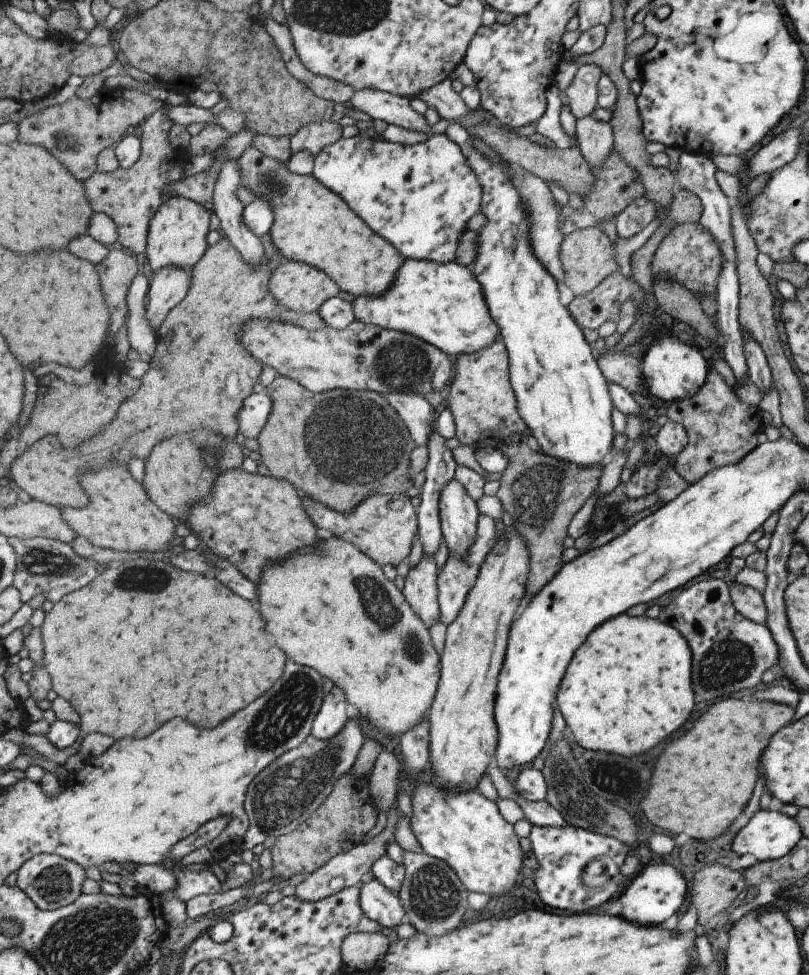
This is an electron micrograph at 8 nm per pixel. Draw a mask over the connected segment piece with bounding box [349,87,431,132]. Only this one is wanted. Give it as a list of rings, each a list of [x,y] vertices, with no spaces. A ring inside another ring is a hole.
[[[367,87],[355,90],[349,105],[371,116],[372,119],[381,119],[388,124],[403,128],[429,132],[429,124],[423,115],[417,114],[409,98],[402,97],[381,89]]]

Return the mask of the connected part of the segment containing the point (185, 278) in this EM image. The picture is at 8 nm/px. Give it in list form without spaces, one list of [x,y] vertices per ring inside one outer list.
[[[165,265],[154,274],[149,289],[147,316],[156,332],[170,310],[181,304],[189,294],[193,279],[191,269],[177,265]]]

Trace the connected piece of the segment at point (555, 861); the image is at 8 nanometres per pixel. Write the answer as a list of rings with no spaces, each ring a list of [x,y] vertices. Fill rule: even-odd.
[[[531,825],[527,838],[537,861],[537,869],[531,872],[536,888],[535,897],[539,897],[538,902],[549,908],[581,913],[591,910],[609,899],[615,899],[619,884],[622,885],[621,879],[627,878],[621,875],[617,868],[621,866],[625,856],[633,852],[633,849],[621,844],[621,841],[612,836],[598,835],[596,832],[571,826],[557,828]],[[591,860],[599,860],[609,874],[608,880],[596,889],[587,887],[581,881],[581,874]]]

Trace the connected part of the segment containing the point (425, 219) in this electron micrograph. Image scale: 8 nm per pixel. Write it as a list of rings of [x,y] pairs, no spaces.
[[[444,133],[433,135],[422,143],[403,145],[389,142],[382,136],[342,138],[315,156],[313,174],[328,189],[340,194],[350,207],[377,234],[392,242],[403,258],[435,261],[439,264],[456,261],[457,245],[467,230],[467,222],[483,210],[484,190],[479,175],[468,162],[468,156]]]

